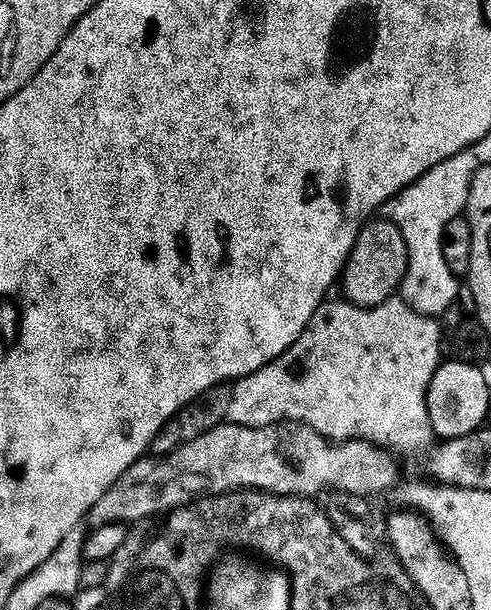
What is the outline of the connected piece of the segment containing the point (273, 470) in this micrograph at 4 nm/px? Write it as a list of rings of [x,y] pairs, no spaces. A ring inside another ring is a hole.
[[[227,421],[170,455],[143,457],[133,463],[128,473],[96,501],[88,523],[91,528],[117,523],[138,525],[146,521],[142,519],[165,516],[198,499],[227,495],[230,491],[266,491],[269,495],[309,497],[342,491],[373,497],[385,491],[393,492],[399,486],[398,463],[394,459],[397,458],[391,452],[374,443],[359,439],[335,443],[303,423],[241,427]]]

